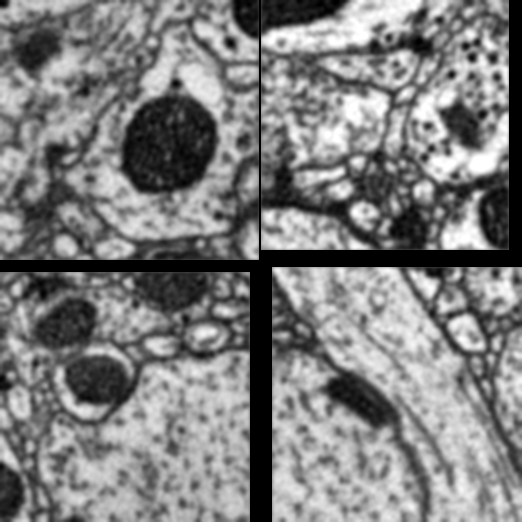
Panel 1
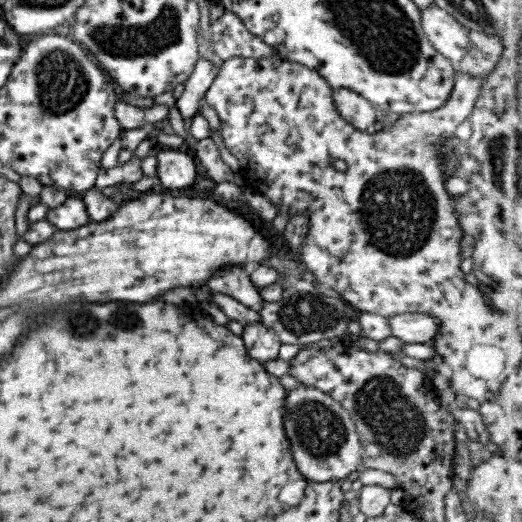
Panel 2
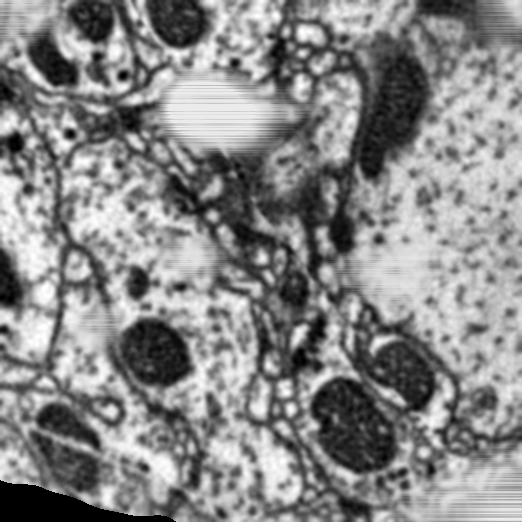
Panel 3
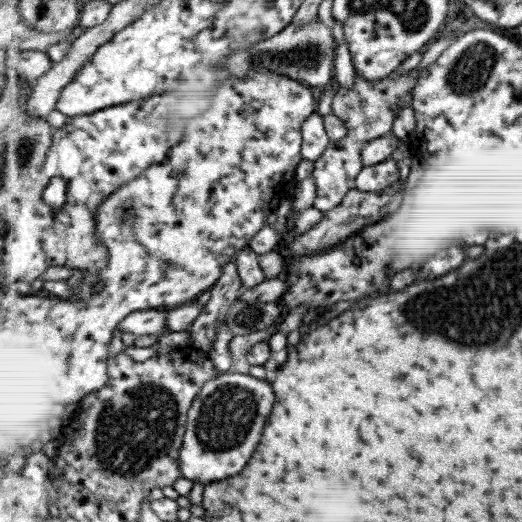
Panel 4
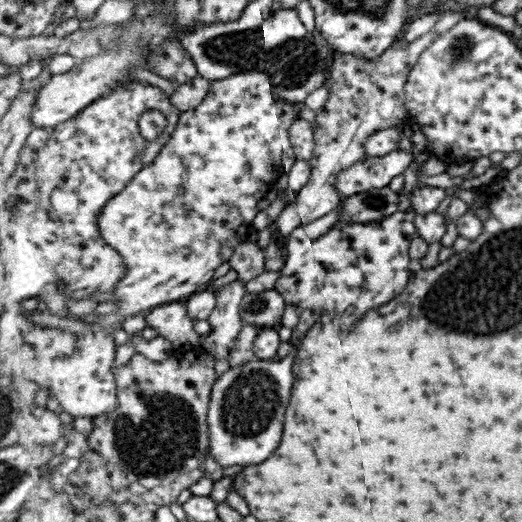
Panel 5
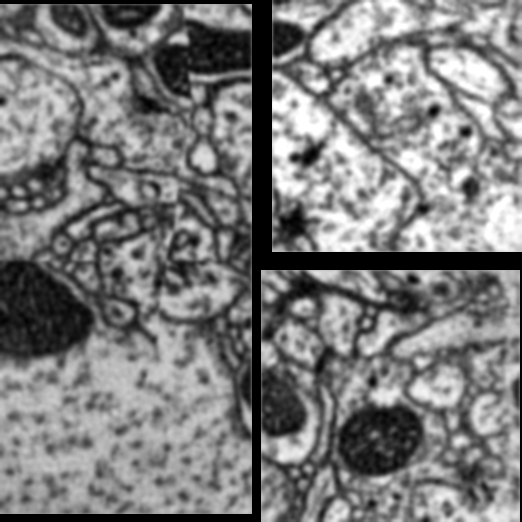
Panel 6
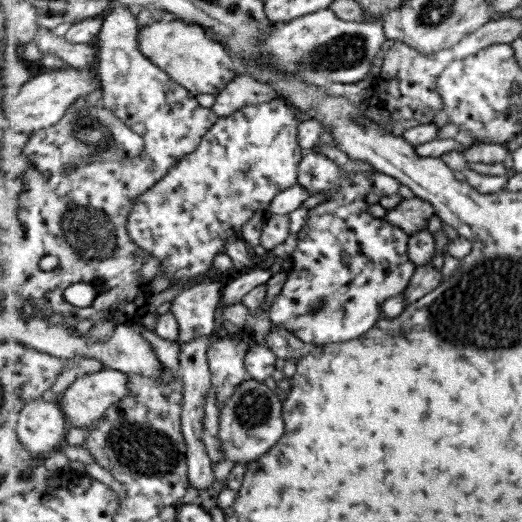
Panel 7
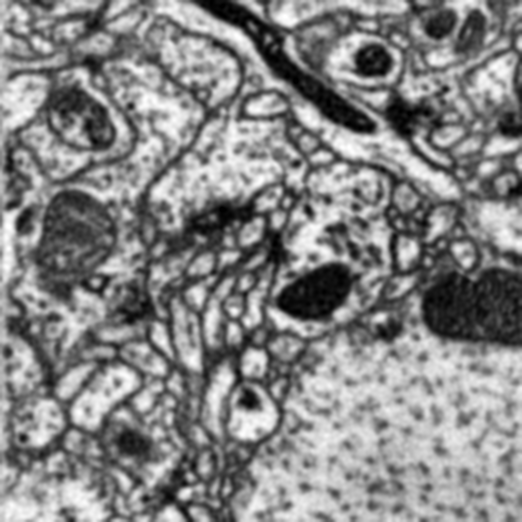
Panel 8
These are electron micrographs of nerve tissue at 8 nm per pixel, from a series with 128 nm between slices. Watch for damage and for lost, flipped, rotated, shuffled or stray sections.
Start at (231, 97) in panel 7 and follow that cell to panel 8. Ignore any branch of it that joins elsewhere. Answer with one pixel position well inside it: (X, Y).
(263, 106)

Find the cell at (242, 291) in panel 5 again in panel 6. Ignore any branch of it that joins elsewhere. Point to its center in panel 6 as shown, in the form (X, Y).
(294, 340)

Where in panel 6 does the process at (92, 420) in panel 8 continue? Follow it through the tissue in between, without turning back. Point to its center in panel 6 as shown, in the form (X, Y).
(441, 388)

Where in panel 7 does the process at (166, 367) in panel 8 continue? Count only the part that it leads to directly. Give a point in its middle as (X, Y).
(126, 351)

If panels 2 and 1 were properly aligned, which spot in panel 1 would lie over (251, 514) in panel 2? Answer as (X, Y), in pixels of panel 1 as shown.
(120, 491)

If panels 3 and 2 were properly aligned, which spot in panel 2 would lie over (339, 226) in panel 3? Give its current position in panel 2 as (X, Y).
(190, 307)

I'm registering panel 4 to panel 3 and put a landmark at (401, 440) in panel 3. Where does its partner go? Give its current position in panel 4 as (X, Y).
(139, 473)

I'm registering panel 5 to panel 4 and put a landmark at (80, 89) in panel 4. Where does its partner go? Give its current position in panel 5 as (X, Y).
(59, 98)

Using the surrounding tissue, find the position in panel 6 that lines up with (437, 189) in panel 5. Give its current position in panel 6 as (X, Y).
(67, 213)

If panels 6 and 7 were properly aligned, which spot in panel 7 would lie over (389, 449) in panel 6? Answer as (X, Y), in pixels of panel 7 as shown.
(131, 454)

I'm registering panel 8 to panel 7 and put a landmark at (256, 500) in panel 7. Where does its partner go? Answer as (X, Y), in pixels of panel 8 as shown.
(247, 492)

